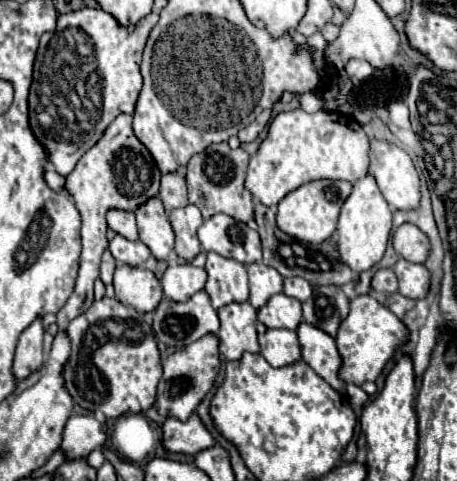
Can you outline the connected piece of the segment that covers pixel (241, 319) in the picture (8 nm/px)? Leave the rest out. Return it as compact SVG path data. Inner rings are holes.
M248 302L226 304L218 310L220 354L226 360L240 360L244 352L258 352L256 310Z

